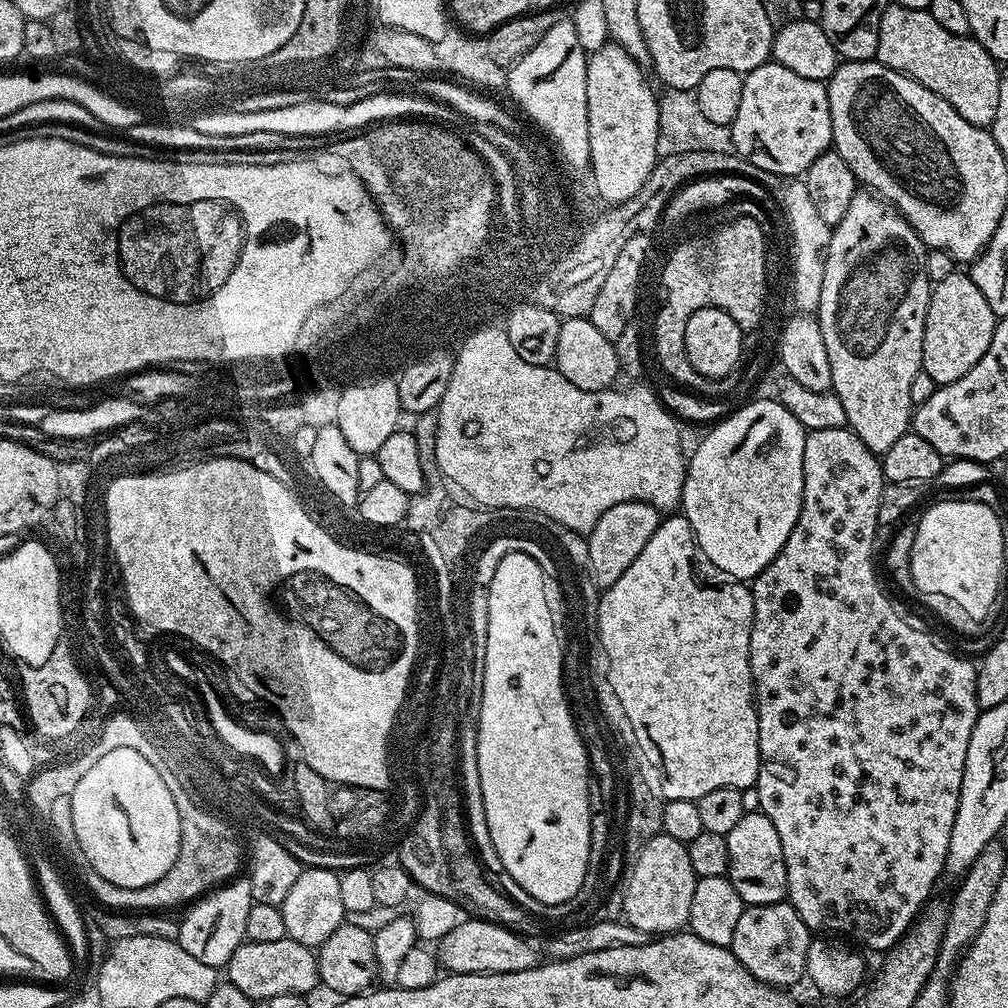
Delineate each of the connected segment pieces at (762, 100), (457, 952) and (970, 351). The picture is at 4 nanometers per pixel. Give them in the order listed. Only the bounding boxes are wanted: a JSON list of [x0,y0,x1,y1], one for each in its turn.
[[730,62,832,178],[438,918,542,973],[922,270,998,386]]

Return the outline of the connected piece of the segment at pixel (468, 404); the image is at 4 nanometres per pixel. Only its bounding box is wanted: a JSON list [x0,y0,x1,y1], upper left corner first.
[434,326,686,534]

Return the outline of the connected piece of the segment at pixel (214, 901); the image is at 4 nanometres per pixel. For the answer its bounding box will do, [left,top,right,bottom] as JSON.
[178,878,252,969]

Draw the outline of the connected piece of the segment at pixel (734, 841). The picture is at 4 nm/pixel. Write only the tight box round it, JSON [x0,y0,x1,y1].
[727,811,788,906]

